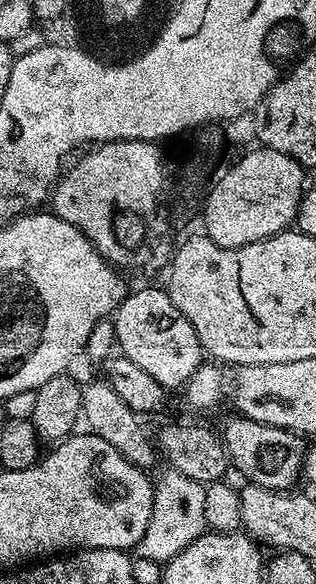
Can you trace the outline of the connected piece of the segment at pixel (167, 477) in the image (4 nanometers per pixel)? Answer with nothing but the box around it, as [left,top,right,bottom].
[135,467,207,566]

